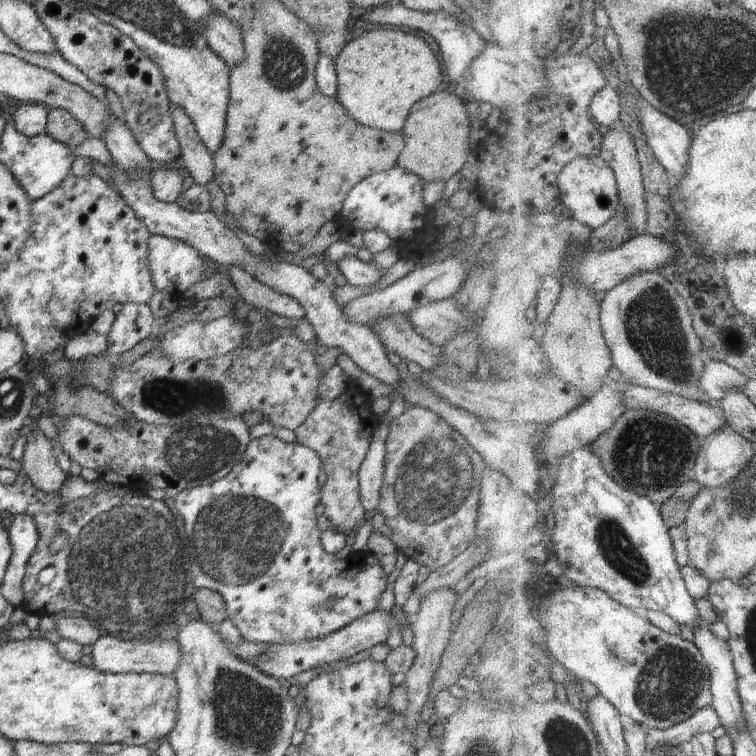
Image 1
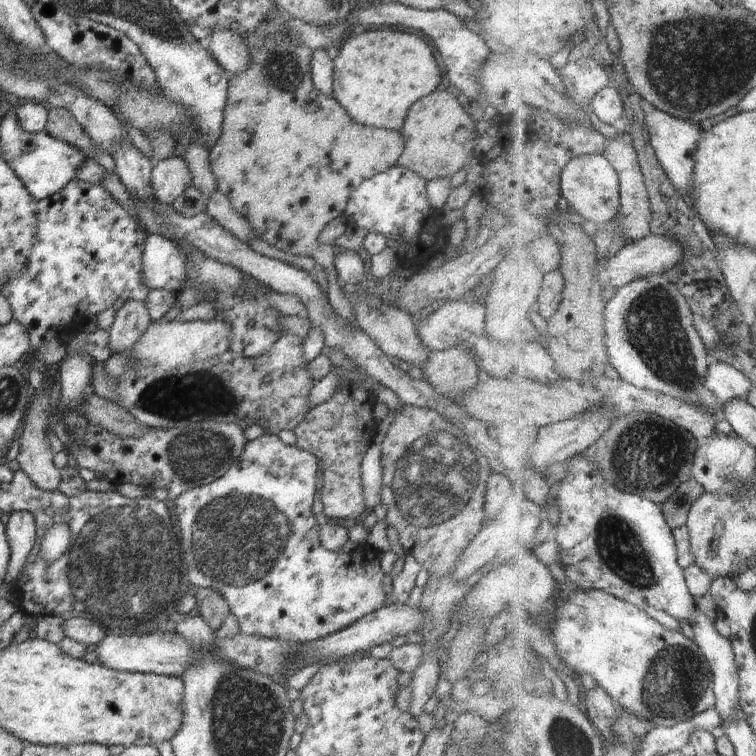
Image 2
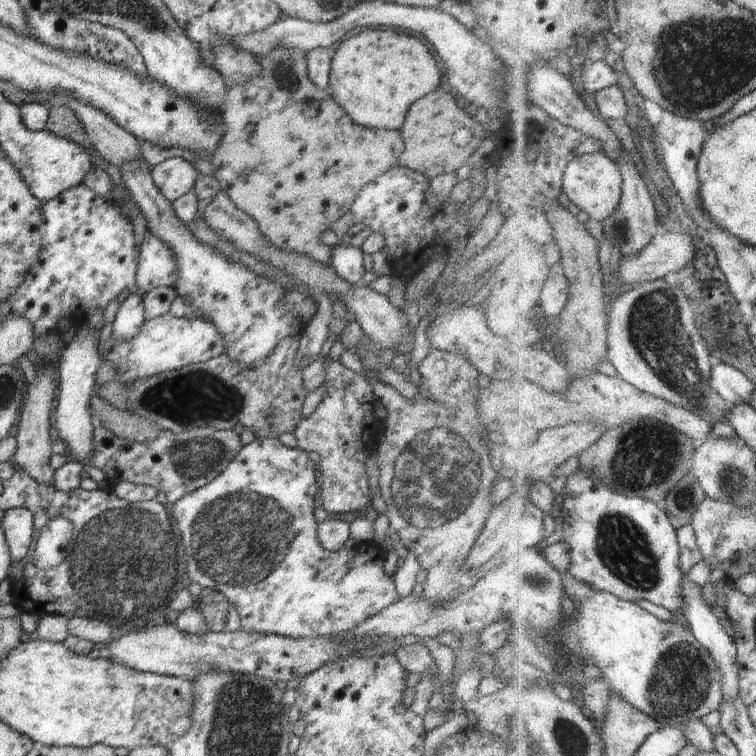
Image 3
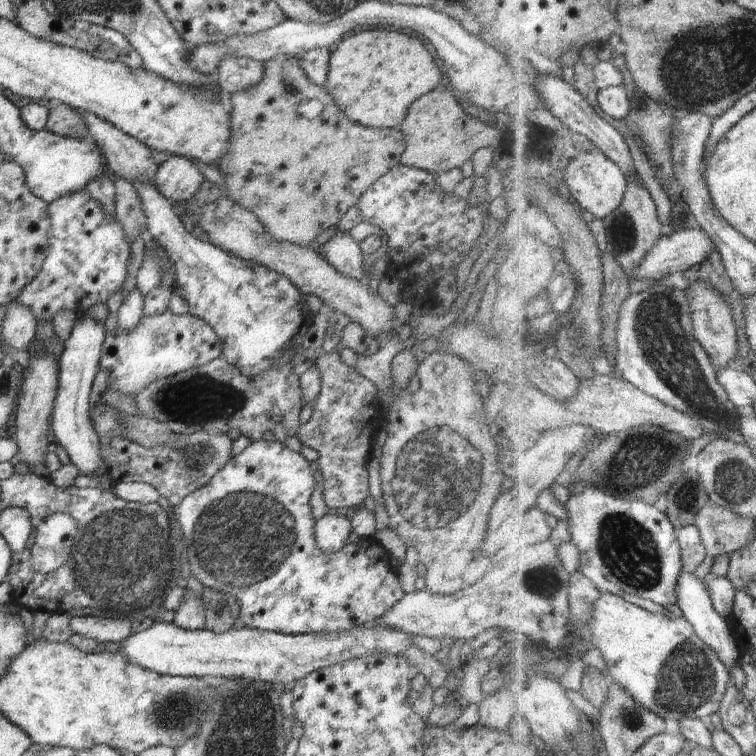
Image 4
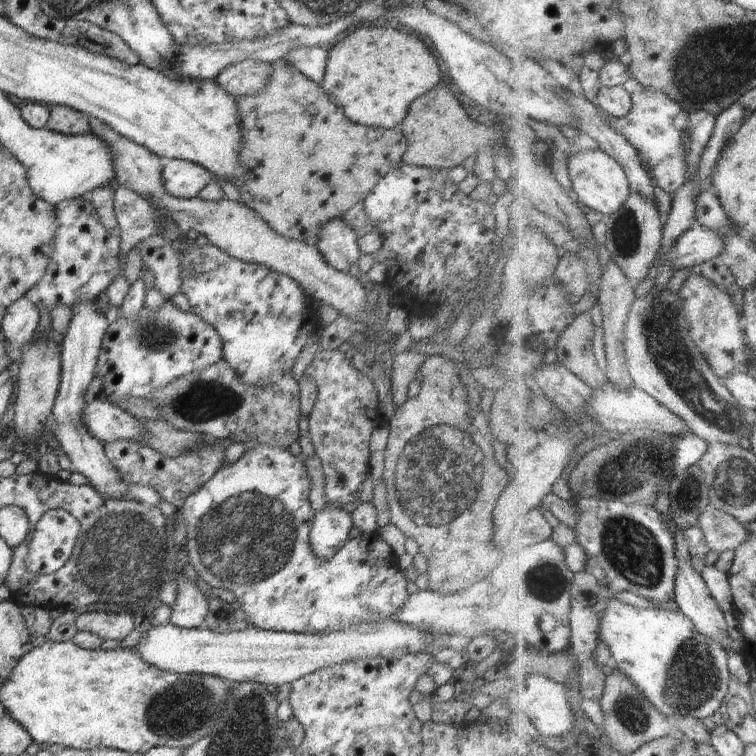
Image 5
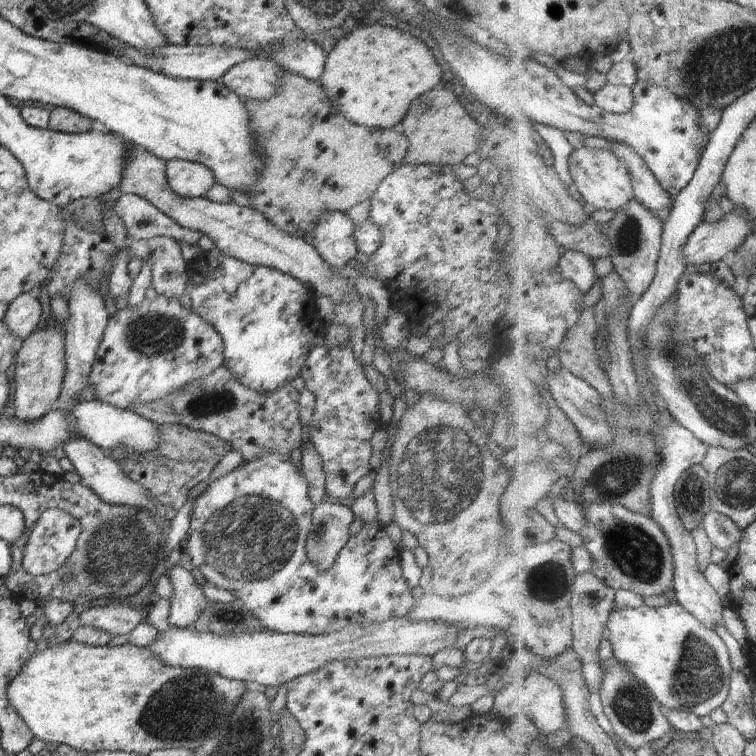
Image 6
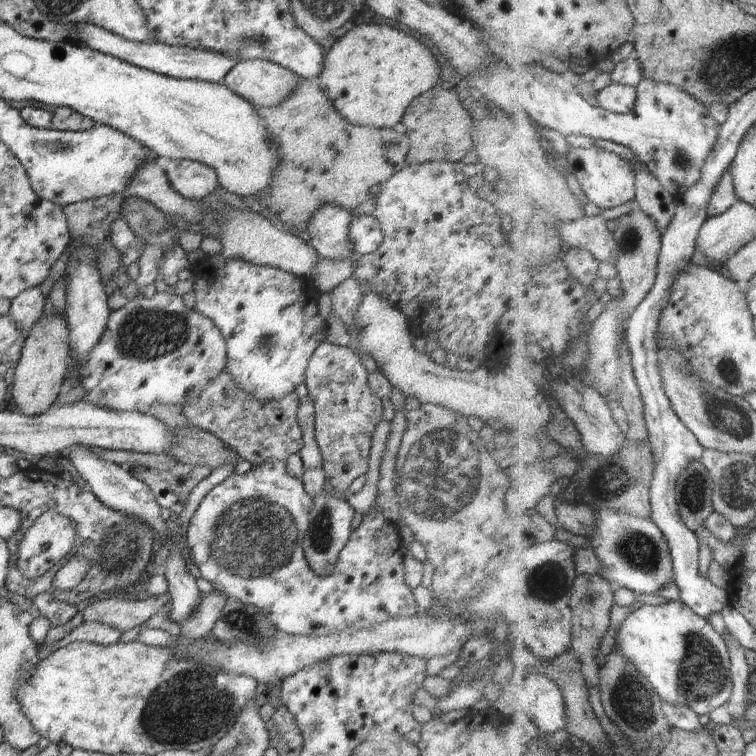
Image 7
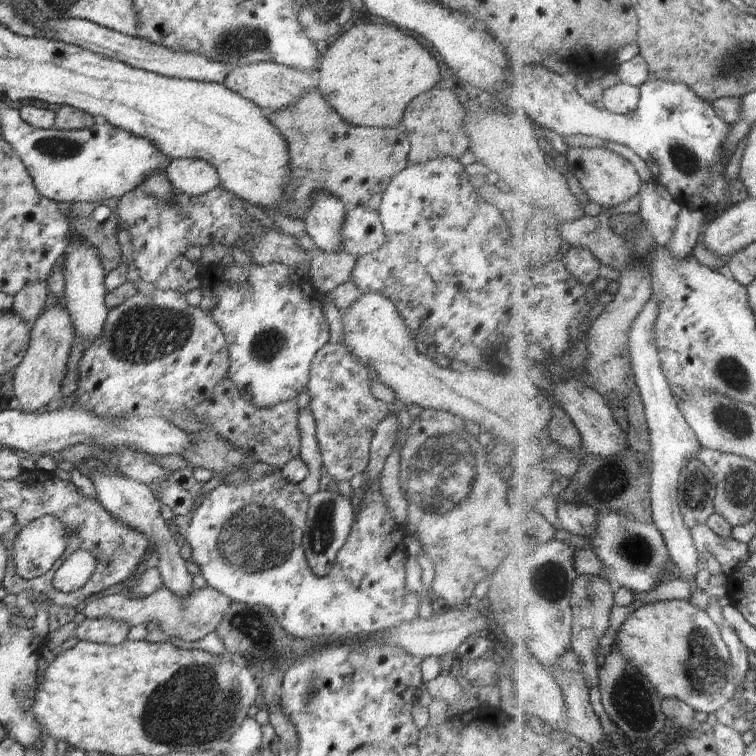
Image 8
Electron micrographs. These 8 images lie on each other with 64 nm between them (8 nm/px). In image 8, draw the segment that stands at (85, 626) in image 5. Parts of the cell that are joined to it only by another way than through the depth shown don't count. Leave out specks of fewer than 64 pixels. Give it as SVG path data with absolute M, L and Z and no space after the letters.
M208 585L203 588L192 589L187 599L174 594L164 586L151 595L136 599L128 598L122 593L96 598L90 600L82 612L88 619L110 617L125 622L131 627L137 624L146 624L146 622L156 622L166 638L176 636L176 638L182 638L186 642L194 642L195 640L202 640L206 634L217 629L231 603L232 601L227 596Z

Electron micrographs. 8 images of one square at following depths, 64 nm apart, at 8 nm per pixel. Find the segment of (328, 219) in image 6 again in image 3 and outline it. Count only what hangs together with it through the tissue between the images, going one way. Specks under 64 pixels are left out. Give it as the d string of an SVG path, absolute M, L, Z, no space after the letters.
M340 243L331 247L331 256L331 266L338 277L352 285L363 282L365 266L361 248Z

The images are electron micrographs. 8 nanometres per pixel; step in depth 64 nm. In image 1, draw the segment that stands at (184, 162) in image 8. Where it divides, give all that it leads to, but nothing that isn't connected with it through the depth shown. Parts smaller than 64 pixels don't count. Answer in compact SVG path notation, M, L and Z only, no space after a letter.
M162 165L150 172L153 195L163 203L174 203L181 195L185 174L180 167Z

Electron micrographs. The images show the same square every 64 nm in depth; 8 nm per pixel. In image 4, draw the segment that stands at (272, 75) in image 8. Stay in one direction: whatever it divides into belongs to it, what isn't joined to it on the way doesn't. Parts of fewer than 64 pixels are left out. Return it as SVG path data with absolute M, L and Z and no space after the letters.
M228 57L221 61L215 73L218 88L234 94L255 87L264 76L264 64L246 57Z

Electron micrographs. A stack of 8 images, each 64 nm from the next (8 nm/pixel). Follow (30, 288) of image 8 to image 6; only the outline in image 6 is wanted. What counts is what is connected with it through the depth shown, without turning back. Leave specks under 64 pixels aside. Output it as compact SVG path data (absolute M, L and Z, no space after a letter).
M30 291L21 294L8 305L3 321L17 340L22 342L42 324L41 312L37 293Z

